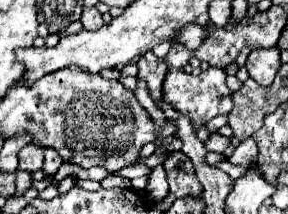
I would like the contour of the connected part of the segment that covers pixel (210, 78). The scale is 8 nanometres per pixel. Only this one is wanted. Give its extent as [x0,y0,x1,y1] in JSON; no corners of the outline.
[165,67,233,129]

